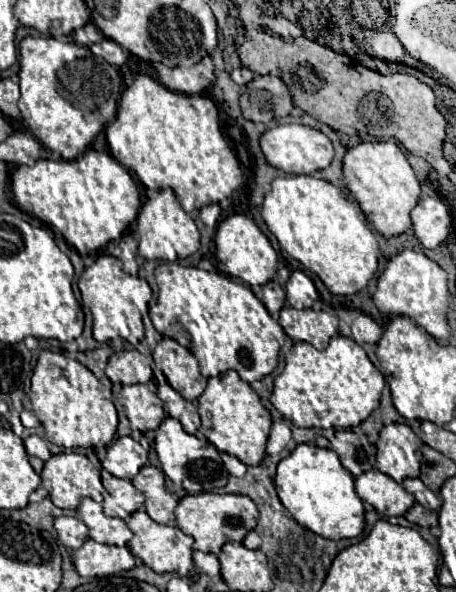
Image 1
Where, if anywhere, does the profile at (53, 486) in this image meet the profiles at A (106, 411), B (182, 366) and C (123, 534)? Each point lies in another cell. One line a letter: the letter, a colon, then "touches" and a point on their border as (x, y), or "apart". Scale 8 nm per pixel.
A: touches (75, 450)
B: apart
C: touches (89, 498)

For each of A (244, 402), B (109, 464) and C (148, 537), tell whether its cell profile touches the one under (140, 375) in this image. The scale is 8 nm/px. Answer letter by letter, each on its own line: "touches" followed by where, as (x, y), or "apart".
A: apart
B: apart
C: apart

